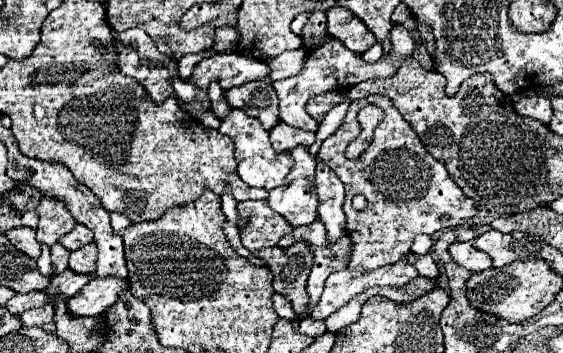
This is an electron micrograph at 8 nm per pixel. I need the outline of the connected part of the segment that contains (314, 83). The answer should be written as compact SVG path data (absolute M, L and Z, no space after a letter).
M394 25L392 27L390 41L392 41L392 51L388 51L388 55L384 55L376 63L366 63L362 59L362 55L352 53L336 37L326 35L322 47L316 47L314 51L310 51L310 55L308 55L308 59L304 63L304 69L296 77L282 79L282 81L276 81L274 83L274 89L276 89L278 99L280 99L280 119L284 119L284 123L288 123L292 127L300 127L304 131L316 131L318 129L318 123L306 111L308 99L314 99L316 95L322 95L322 93L328 93L328 91L342 91L342 89L346 91L348 87L356 85L360 81L372 79L372 77L392 75L400 67L402 57L412 53L414 41L412 41L410 33L402 25Z

